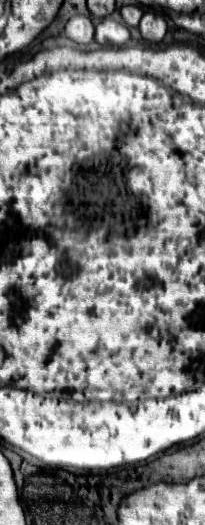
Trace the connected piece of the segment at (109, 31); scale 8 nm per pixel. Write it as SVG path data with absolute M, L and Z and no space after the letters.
M106 17L96 25L96 41L100 45L124 45L130 39L130 31L124 23L116 23Z

